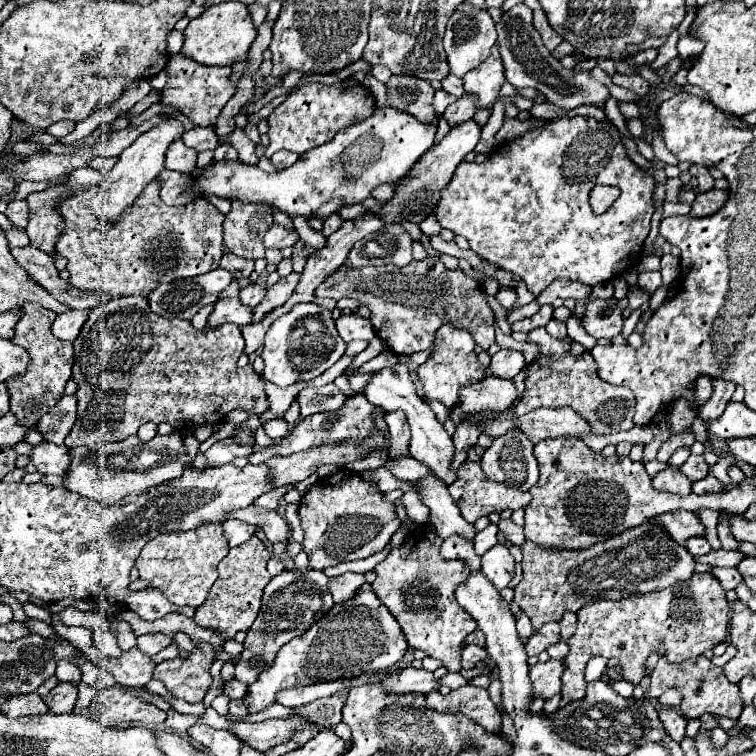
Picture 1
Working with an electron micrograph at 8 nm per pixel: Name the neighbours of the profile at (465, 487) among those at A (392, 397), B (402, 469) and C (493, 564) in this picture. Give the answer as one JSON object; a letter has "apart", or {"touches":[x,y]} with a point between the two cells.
{"A":{"touches":[455,479]},"B":"apart","C":"apart"}

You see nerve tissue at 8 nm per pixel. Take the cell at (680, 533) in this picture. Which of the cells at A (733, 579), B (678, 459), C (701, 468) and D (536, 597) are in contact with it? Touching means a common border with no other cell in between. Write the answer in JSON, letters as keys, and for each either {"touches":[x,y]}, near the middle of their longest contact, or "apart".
{"A":"apart","B":"apart","C":"apart","D":{"touches":[665,533]}}

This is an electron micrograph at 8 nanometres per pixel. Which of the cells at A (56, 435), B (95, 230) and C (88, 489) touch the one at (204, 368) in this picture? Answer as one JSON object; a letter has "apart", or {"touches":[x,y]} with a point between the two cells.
{"A":{"touches":[75,418]},"B":{"touches":[134,294]},"C":{"touches":[103,443]}}

